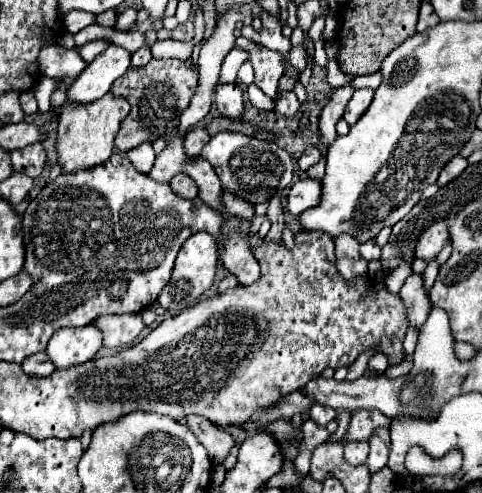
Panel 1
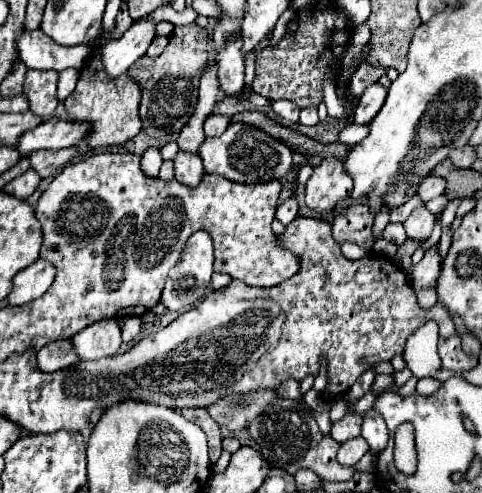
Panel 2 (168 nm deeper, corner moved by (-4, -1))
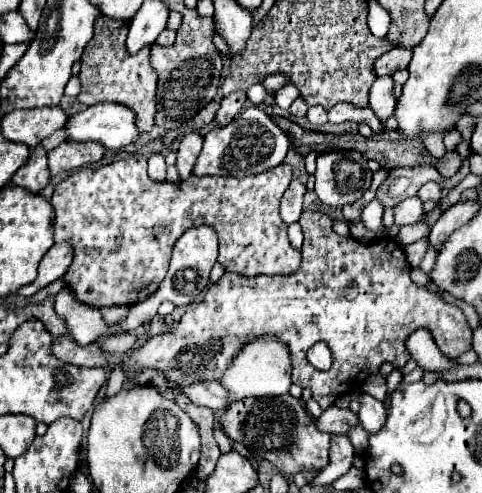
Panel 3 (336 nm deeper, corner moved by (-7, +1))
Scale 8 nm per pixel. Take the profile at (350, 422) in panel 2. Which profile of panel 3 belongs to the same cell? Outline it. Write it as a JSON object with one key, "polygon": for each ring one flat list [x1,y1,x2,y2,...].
{"polygon":[[336,405,328,407,322,417,316,421,318,429,324,431,324,433,330,433,330,435,348,435,350,429,354,425,358,425,358,415,352,413,350,409,340,409]]}

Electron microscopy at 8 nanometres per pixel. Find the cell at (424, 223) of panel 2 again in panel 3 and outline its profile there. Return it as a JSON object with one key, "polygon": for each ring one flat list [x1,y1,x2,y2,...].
{"polygon":[[408,197,394,207,394,219,398,227,414,225,422,221,422,217,424,217,424,203,420,201,420,197]]}

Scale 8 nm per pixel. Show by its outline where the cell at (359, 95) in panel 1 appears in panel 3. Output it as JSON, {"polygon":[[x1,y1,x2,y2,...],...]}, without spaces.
{"polygon":[[378,77,370,89,370,105,368,105,374,115,380,121,386,121,396,107,396,97,394,97,394,81,392,77]]}

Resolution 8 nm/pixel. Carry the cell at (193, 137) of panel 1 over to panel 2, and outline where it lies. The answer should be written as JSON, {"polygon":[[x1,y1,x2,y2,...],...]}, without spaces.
{"polygon":[[209,115,209,119,205,119,205,135,207,137,219,137,231,123,229,115]]}

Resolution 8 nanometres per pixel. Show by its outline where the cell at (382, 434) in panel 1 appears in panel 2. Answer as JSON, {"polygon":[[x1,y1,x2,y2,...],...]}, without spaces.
{"polygon":[[367,409,363,413,363,425,361,425,361,437,369,443,373,453,379,453,381,449,385,449,387,445,387,425,383,421,381,415,377,415,377,411]]}

